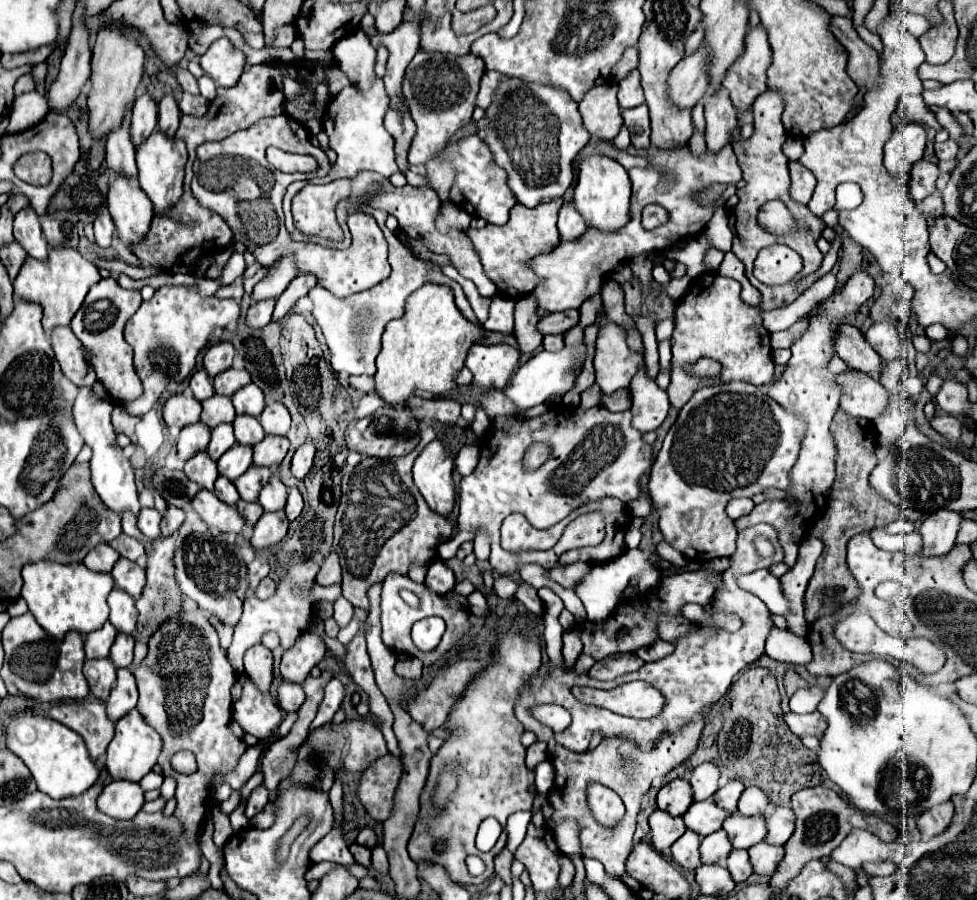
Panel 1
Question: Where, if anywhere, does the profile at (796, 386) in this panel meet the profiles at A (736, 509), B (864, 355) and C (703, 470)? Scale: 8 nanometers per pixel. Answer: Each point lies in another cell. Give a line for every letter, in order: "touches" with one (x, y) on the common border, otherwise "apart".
A: touches (746, 514)
B: touches (834, 334)
C: touches (801, 439)

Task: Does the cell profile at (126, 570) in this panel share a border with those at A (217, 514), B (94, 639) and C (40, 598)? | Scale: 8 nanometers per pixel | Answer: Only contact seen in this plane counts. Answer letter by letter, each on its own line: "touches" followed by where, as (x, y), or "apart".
A: apart
B: apart
C: touches (112, 579)

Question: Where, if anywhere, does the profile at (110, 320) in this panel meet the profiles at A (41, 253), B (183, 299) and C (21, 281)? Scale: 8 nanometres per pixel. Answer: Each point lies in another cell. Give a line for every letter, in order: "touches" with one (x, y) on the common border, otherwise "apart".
A: apart
B: touches (132, 356)
C: touches (83, 301)

